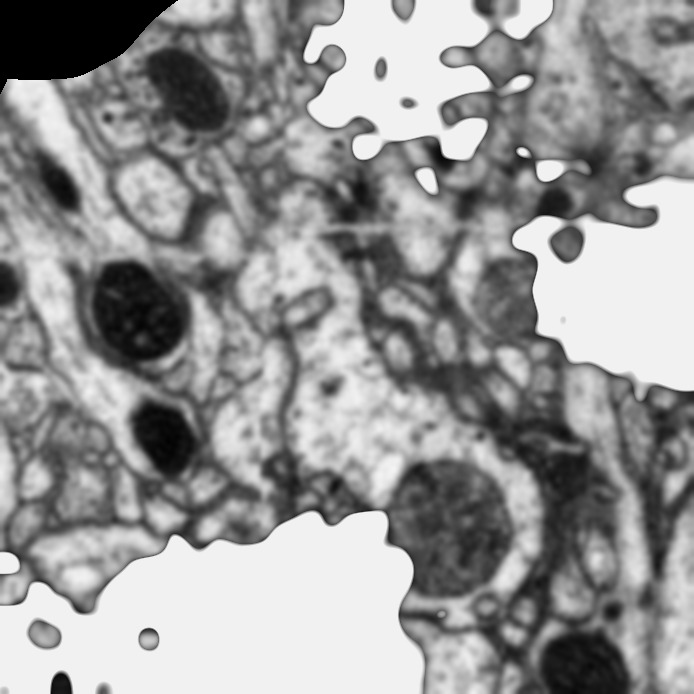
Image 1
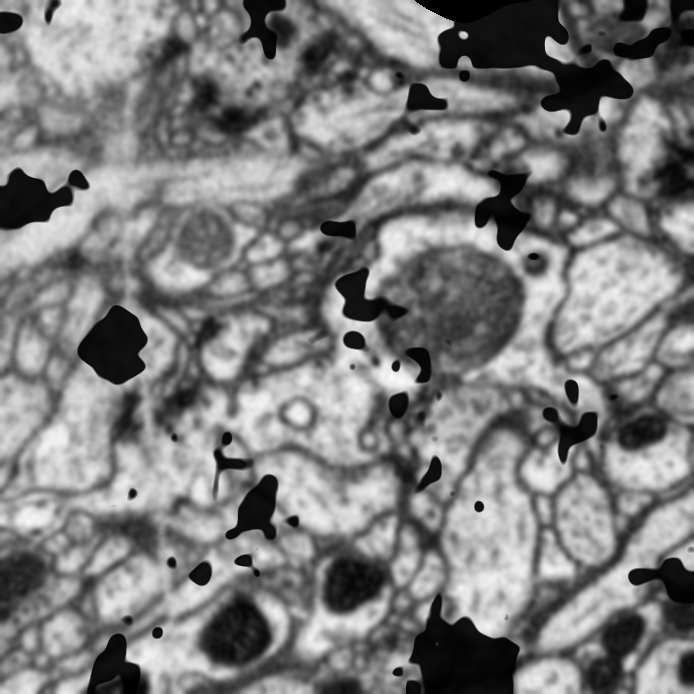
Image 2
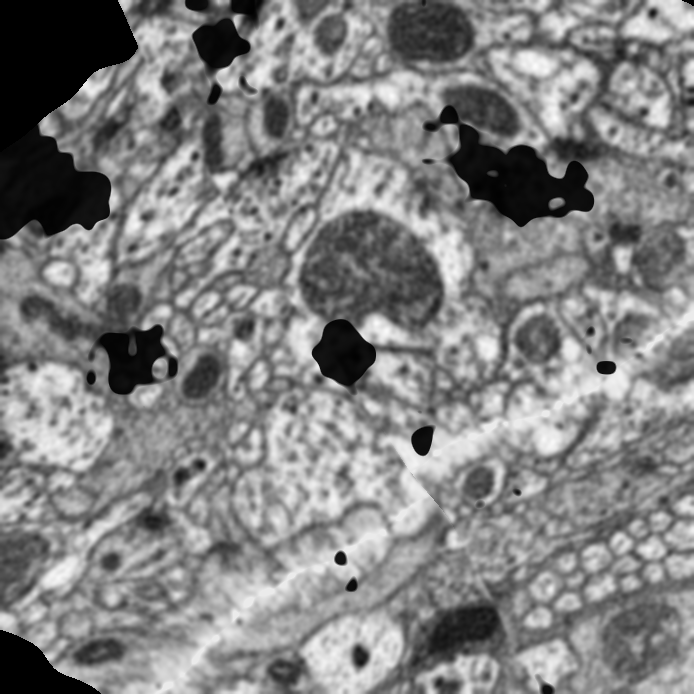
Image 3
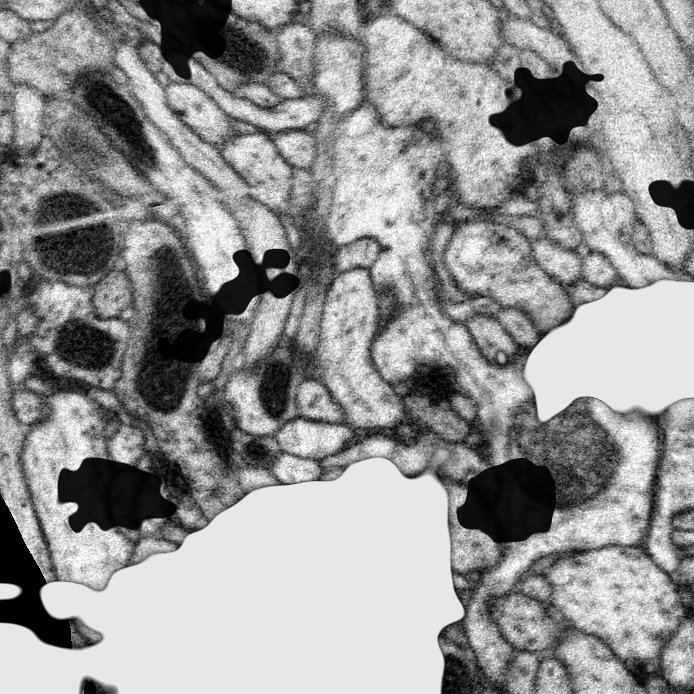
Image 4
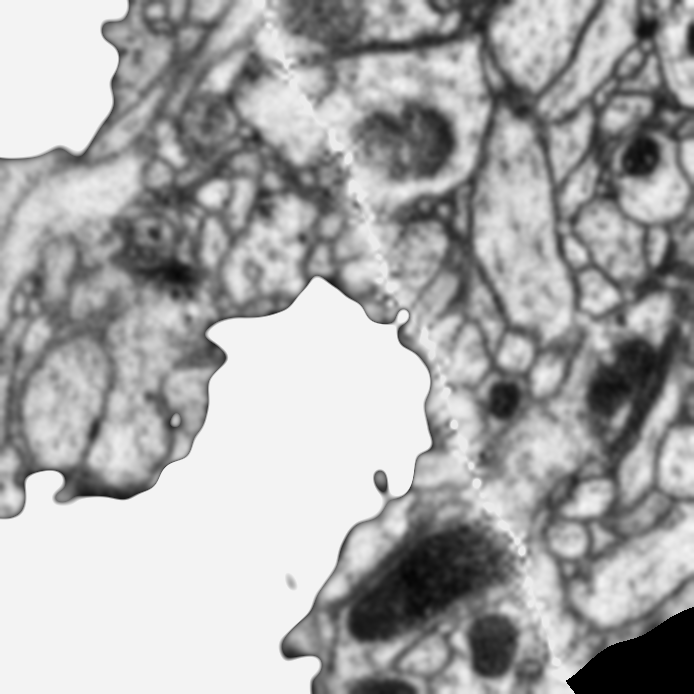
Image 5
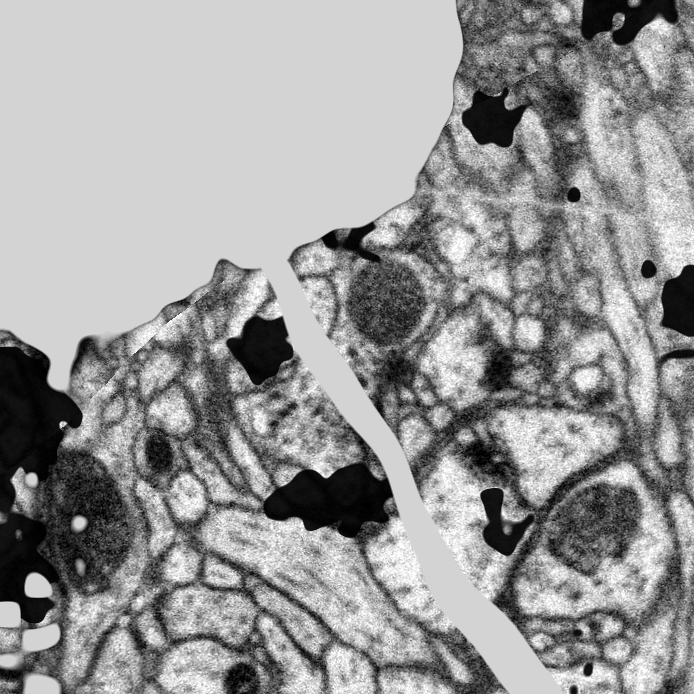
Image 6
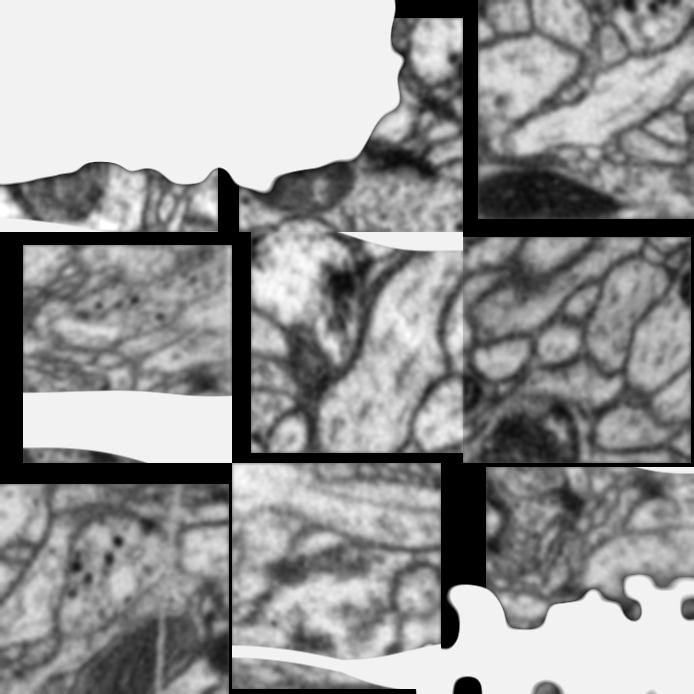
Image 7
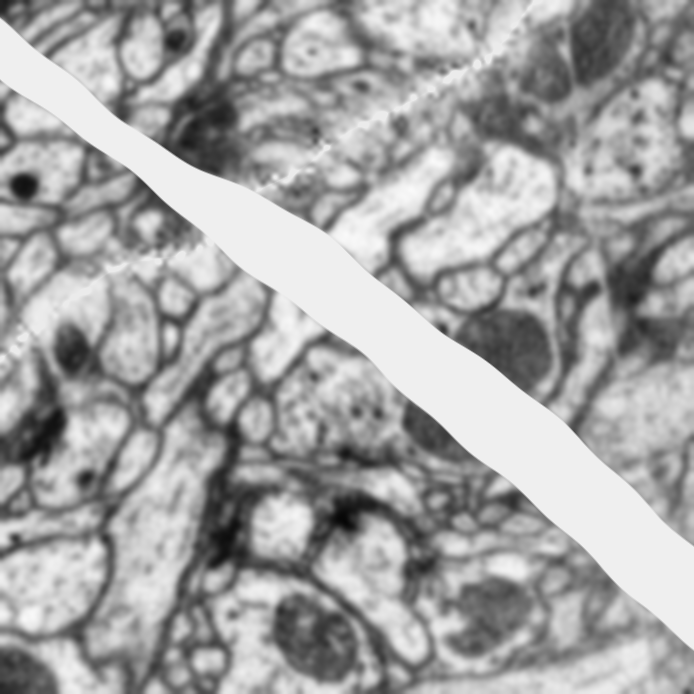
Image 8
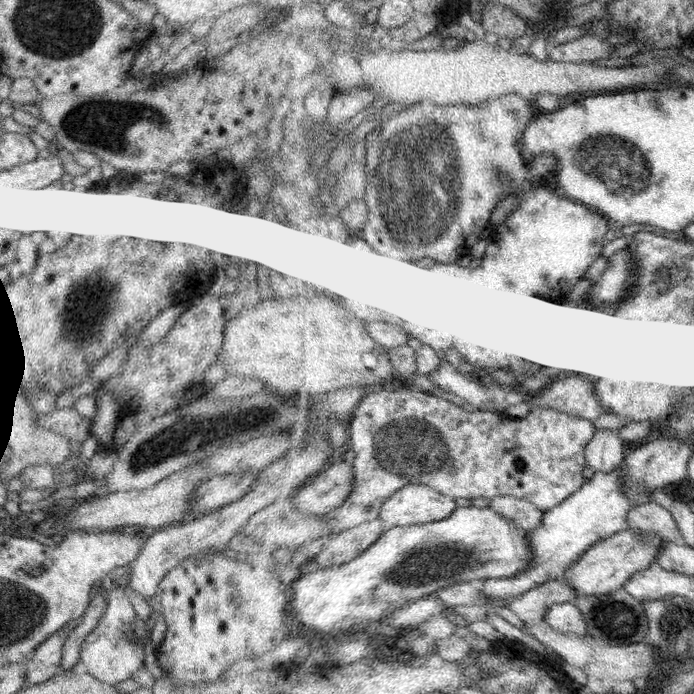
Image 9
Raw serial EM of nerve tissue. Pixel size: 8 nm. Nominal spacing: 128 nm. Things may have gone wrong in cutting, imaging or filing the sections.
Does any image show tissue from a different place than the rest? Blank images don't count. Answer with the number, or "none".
3

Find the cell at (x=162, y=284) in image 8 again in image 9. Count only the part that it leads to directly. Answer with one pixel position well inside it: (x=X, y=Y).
(x=683, y=559)

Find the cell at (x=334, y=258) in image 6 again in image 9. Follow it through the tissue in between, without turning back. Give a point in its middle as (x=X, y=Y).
(x=351, y=544)

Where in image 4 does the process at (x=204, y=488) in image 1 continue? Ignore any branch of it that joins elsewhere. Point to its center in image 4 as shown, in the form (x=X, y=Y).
(x=313, y=401)

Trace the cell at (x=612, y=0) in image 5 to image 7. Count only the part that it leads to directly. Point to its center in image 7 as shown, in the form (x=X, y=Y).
(x=454, y=414)

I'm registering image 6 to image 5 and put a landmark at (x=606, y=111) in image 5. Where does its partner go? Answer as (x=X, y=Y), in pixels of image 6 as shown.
(x=314, y=693)

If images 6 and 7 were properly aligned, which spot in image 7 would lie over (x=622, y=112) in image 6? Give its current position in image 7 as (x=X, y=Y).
(x=118, y=360)

